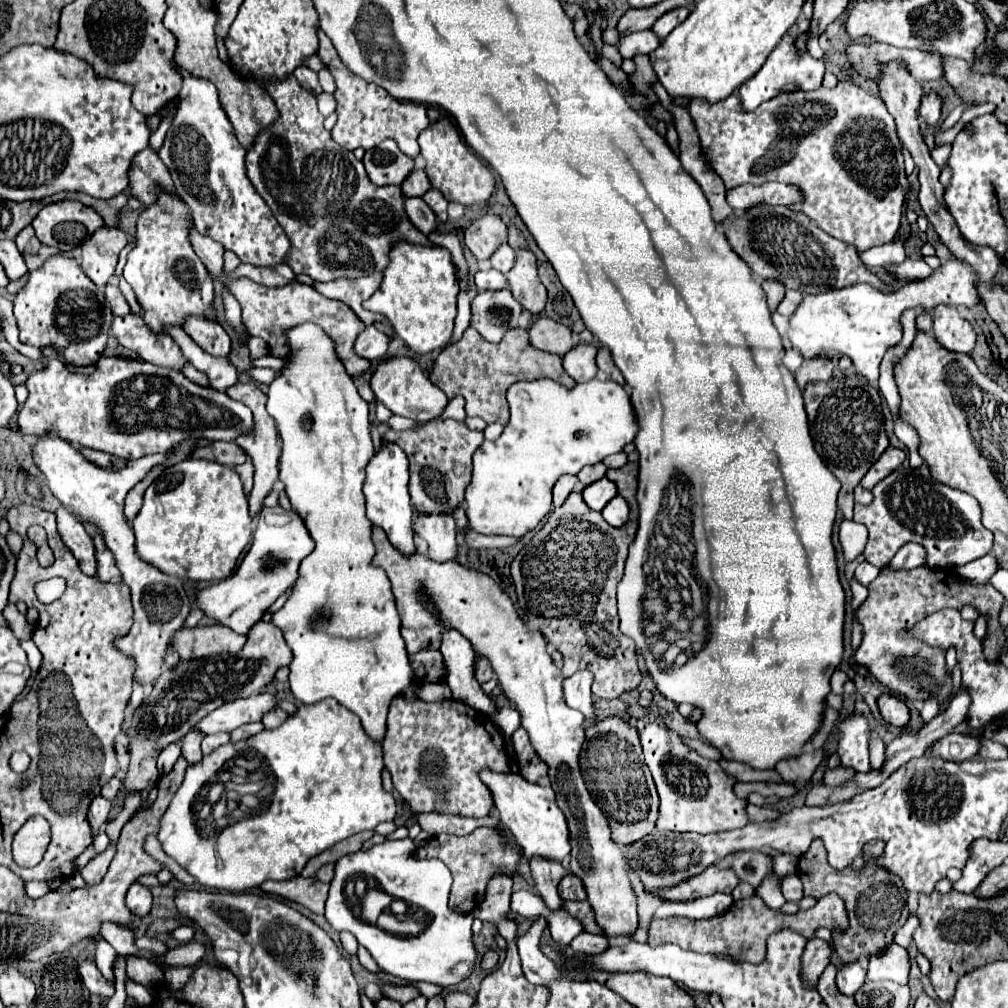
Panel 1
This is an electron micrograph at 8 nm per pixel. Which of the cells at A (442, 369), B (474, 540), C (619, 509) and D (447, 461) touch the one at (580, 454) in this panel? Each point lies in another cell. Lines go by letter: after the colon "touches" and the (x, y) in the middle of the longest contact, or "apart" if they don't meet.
A: touches (530, 380)
B: touches (494, 534)
C: apart
D: touches (471, 471)

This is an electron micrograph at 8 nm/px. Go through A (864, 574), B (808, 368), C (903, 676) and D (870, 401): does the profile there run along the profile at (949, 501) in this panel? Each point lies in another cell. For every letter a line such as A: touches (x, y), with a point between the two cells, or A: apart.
A: touches (872, 564)
B: apart
C: touches (934, 567)
D: touches (853, 510)

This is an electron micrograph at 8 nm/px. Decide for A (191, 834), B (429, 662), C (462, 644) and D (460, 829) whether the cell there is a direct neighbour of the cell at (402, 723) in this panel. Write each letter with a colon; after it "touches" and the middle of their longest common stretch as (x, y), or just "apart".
A: touches (383, 754)
B: apart
C: touches (469, 705)
D: touches (453, 814)

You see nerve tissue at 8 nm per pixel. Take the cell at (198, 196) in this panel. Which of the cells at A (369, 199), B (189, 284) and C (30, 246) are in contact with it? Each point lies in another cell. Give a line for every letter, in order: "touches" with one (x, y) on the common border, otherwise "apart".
A: touches (266, 205)
B: touches (187, 206)
C: apart

